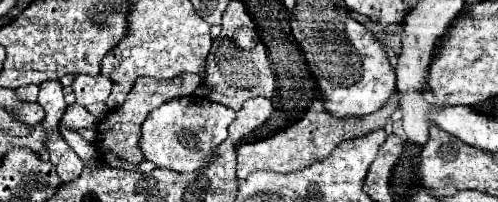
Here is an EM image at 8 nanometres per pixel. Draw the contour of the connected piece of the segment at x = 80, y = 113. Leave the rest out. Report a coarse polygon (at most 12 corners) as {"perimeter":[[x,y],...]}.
{"perimeter":[[72,103],[58,123],[60,129],[96,129],[98,119]]}

